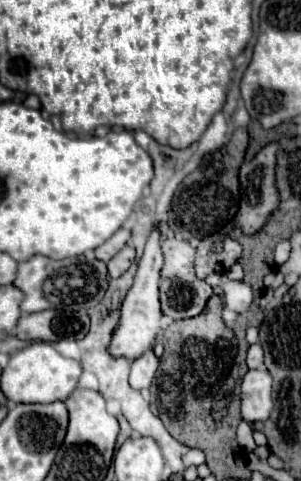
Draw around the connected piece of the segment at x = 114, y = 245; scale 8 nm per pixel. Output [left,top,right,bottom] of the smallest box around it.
[94,229,130,263]

